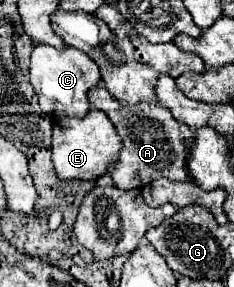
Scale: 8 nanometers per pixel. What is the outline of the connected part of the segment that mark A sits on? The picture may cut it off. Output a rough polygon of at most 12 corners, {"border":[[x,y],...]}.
{"border":[[89,91],[121,137],[119,189],[185,181],[193,129],[159,103]]}

